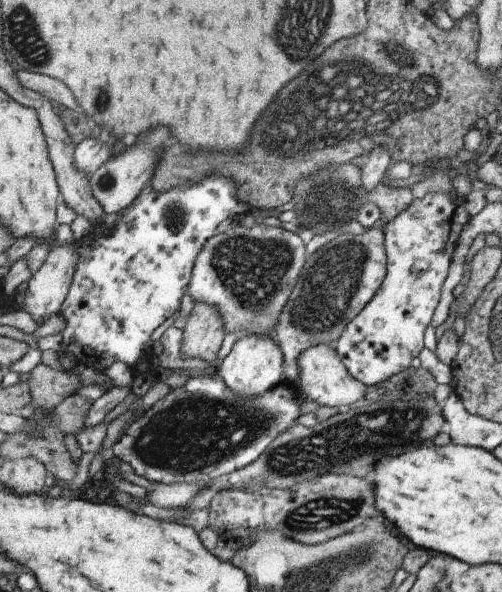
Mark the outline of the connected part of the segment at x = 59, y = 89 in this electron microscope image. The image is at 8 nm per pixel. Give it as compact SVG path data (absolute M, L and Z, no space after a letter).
M21 71L19 73L21 77L21 83L29 89L35 89L37 93L43 93L45 97L49 97L51 101L55 101L57 105L61 107L67 107L69 111L77 109L79 103L77 103L77 97L73 95L73 91L59 79L51 79L47 75L35 75L35 73L29 73L29 71Z

